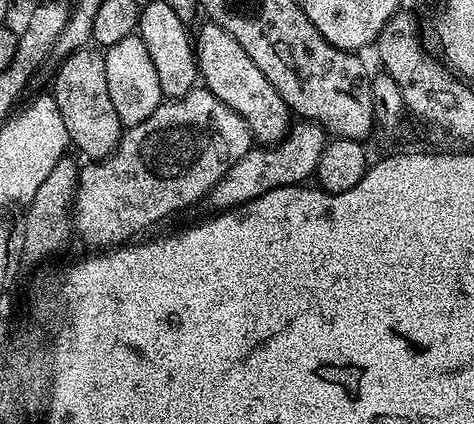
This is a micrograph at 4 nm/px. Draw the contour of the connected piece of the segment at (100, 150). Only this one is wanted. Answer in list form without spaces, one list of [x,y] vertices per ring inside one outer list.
[[[87,46],[79,52],[73,52],[68,59],[57,65],[58,73],[54,76],[54,89],[52,95],[56,106],[60,106],[60,118],[64,118],[64,130],[68,130],[68,138],[73,147],[78,147],[90,162],[102,160],[110,156],[117,149],[122,140],[124,126],[116,114],[116,106],[112,106],[112,98],[108,94],[108,78],[104,74],[104,55],[101,51]]]

